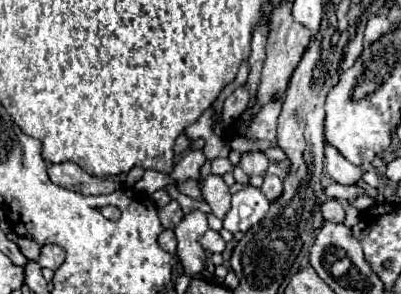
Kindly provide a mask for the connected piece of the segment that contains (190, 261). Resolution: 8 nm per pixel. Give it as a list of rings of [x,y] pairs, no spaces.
[[[192,210],[184,214],[184,218],[176,224],[174,234],[178,238],[178,258],[184,266],[184,272],[192,278],[202,278],[202,270],[206,268],[206,256],[200,246],[200,236],[208,230],[208,220],[200,210]]]

